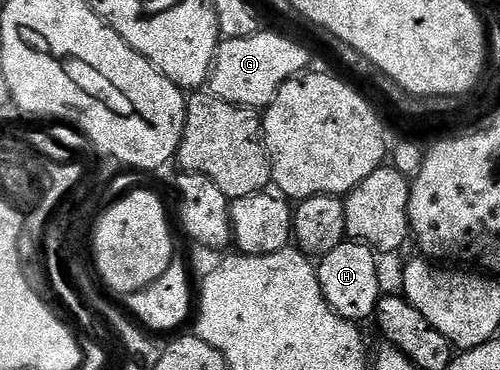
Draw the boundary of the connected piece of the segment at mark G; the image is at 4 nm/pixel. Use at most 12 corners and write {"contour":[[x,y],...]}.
{"contour":[[279,33],[223,39],[209,89],[263,111],[308,68]]}

